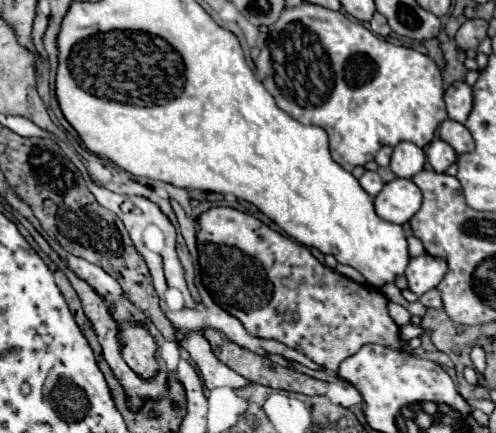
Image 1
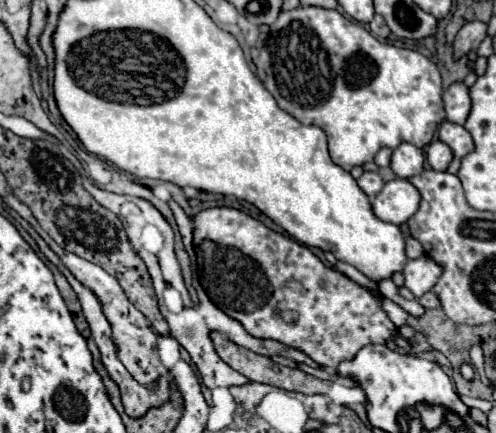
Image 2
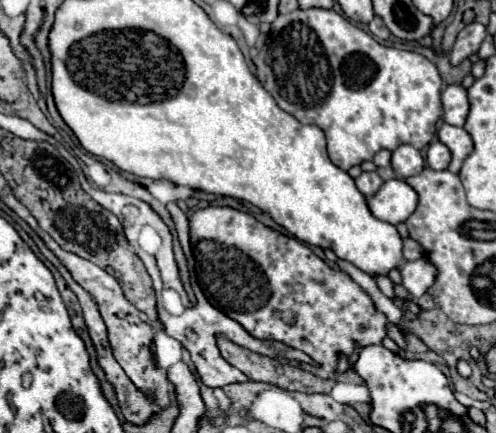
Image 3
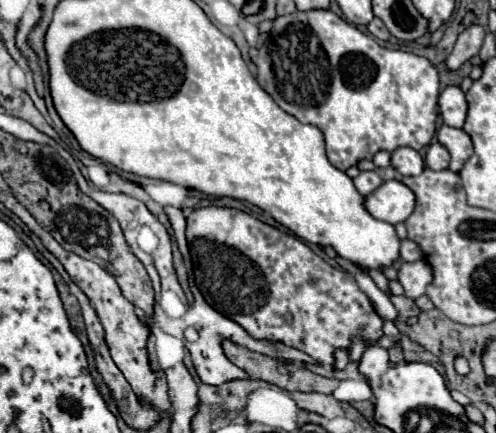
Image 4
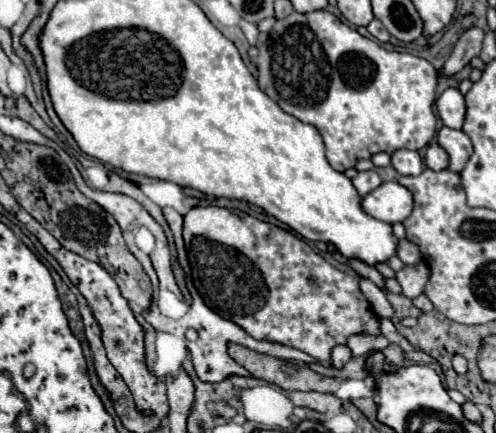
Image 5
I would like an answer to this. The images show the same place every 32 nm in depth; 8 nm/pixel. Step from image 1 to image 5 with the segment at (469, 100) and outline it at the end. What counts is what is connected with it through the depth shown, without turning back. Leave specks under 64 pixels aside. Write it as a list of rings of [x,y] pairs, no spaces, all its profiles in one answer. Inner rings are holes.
[[[458,88],[444,90],[436,100],[436,108],[444,126],[456,128],[456,130],[462,128],[464,116],[466,116],[466,102]]]

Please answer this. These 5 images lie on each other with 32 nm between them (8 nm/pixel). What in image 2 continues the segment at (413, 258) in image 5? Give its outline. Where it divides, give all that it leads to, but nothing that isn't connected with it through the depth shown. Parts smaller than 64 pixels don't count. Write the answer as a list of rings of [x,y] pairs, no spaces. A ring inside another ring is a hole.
[[[408,236],[408,238],[406,238],[406,256],[408,256],[408,258],[418,258],[418,256],[422,256],[422,254],[424,254],[422,244],[420,244],[416,238]]]

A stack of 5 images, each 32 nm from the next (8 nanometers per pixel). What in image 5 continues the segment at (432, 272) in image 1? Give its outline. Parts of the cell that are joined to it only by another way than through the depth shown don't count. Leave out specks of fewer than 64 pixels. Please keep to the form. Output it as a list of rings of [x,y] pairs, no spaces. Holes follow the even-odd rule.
[[[418,262],[412,266],[406,264],[402,270],[396,272],[396,280],[402,286],[402,294],[408,298],[416,298],[416,296],[424,294],[424,286],[428,282],[428,276],[430,276],[430,272],[424,262]]]

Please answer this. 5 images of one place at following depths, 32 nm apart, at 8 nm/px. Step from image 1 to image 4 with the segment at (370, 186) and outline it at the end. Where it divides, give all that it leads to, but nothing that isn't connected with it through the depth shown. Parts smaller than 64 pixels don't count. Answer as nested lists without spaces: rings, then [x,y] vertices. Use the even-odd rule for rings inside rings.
[[[360,172],[360,174],[354,178],[354,186],[358,188],[358,192],[360,192],[362,196],[370,196],[380,184],[382,184],[382,178],[380,178],[376,172]]]

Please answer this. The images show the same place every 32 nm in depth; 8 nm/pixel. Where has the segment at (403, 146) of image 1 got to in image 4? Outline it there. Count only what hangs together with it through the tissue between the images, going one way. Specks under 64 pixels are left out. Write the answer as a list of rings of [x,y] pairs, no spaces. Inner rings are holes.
[[[398,148],[392,152],[392,166],[400,176],[418,176],[424,170],[424,160],[414,148]]]

